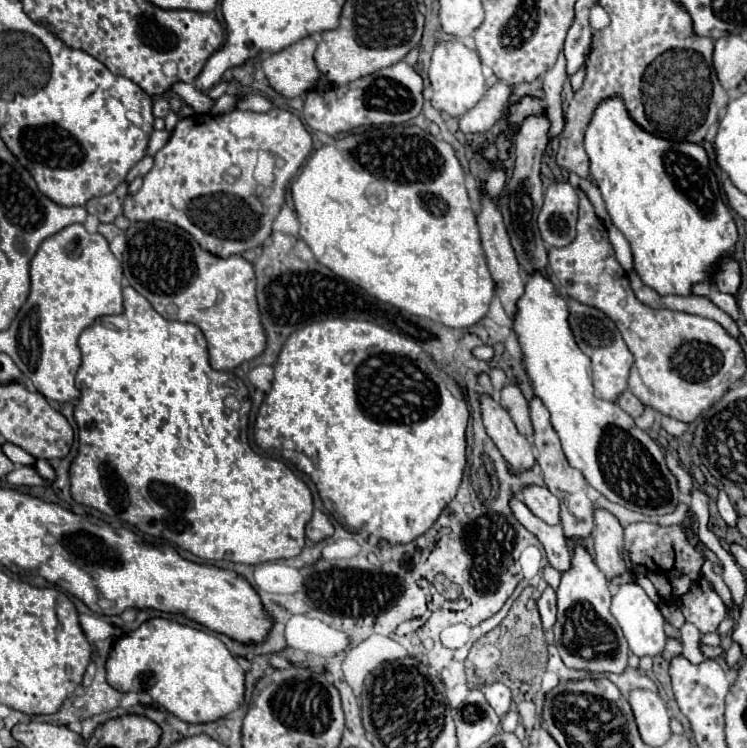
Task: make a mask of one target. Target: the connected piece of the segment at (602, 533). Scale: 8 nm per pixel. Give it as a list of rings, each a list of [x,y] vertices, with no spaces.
[[[595,509],[597,529],[593,533],[595,563],[603,575],[611,581],[627,571],[625,547],[623,547],[623,527],[605,509]]]

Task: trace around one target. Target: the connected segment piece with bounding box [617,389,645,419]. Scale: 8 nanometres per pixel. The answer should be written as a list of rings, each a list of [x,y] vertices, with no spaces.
[[[627,389],[627,391],[623,391],[623,395],[617,399],[617,403],[619,403],[619,407],[625,411],[625,413],[629,413],[633,419],[635,417],[639,417],[641,413],[643,413],[643,403]]]

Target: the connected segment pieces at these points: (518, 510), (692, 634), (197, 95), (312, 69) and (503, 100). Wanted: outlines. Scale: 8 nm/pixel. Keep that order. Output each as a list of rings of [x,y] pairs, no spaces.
[[[511,497],[509,507],[511,507],[513,515],[517,517],[517,521],[527,531],[531,531],[539,539],[539,543],[545,547],[545,553],[547,553],[549,563],[557,571],[567,571],[569,569],[571,551],[567,547],[567,541],[565,541],[565,535],[563,535],[563,527],[561,525],[547,525],[545,521],[541,521],[539,517],[535,517],[527,509],[527,505],[521,499],[517,499],[517,497]]]
[[[685,623],[685,625],[679,629],[679,633],[681,633],[681,641],[683,641],[683,655],[685,655],[691,663],[701,663],[701,661],[705,661],[703,653],[699,651],[699,637],[701,637],[699,629],[697,629],[695,625],[691,625],[691,623]]]
[[[177,81],[177,83],[173,83],[171,91],[175,91],[177,95],[181,95],[183,101],[185,101],[195,113],[209,113],[211,107],[213,107],[213,103],[215,103],[207,93],[197,91],[197,89],[195,89],[193,85],[189,85],[189,83]]]
[[[305,37],[291,47],[271,53],[261,61],[261,69],[269,79],[269,85],[285,95],[299,97],[315,87],[319,79],[319,69],[313,61],[317,43],[311,37]]]
[[[497,81],[493,87],[485,91],[485,97],[473,109],[469,109],[465,115],[459,117],[459,129],[463,133],[489,131],[507,113],[511,93],[513,93],[511,85]]]

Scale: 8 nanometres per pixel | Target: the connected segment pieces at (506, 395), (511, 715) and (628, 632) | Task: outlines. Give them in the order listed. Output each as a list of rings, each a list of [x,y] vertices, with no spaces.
[[[517,385],[503,387],[501,405],[507,409],[511,419],[515,421],[519,433],[525,435],[525,437],[531,437],[533,427],[531,427],[531,419],[529,419],[529,403],[527,403],[527,399],[523,397],[523,393],[521,393],[521,389]]]
[[[509,711],[507,715],[501,717],[501,729],[503,731],[515,731],[517,725],[519,725],[519,713],[517,711]]]
[[[625,583],[625,585],[619,585],[617,587],[617,593],[613,595],[613,603],[611,603],[611,613],[613,617],[617,619],[619,627],[623,629],[623,635],[629,643],[629,649],[637,655],[637,657],[643,657],[643,655],[659,655],[665,647],[665,631],[663,631],[663,625],[665,625],[665,617],[661,615],[659,607],[649,599],[649,595],[635,583]]]

